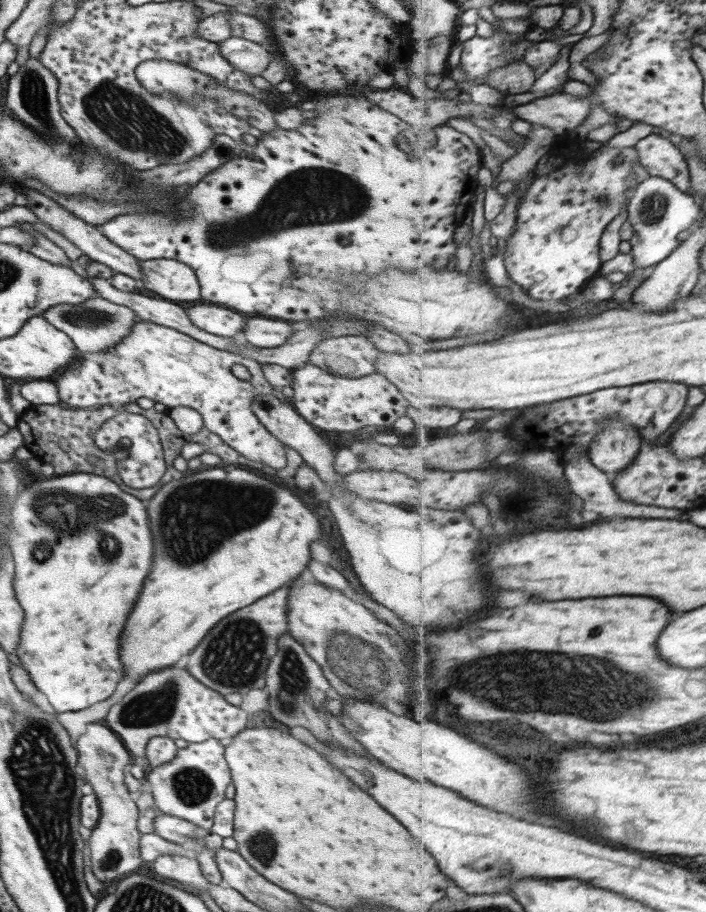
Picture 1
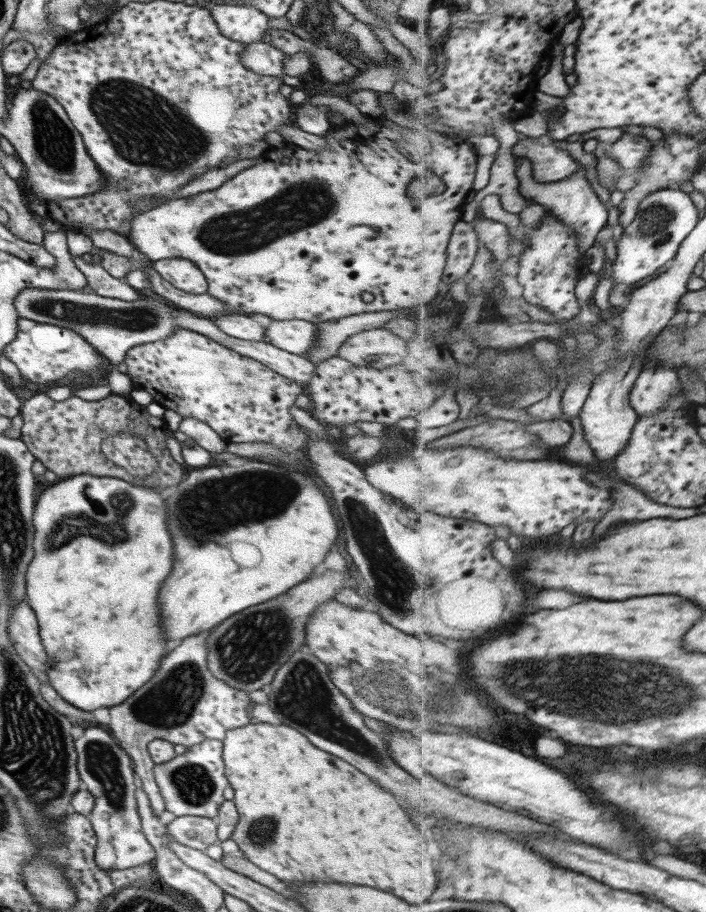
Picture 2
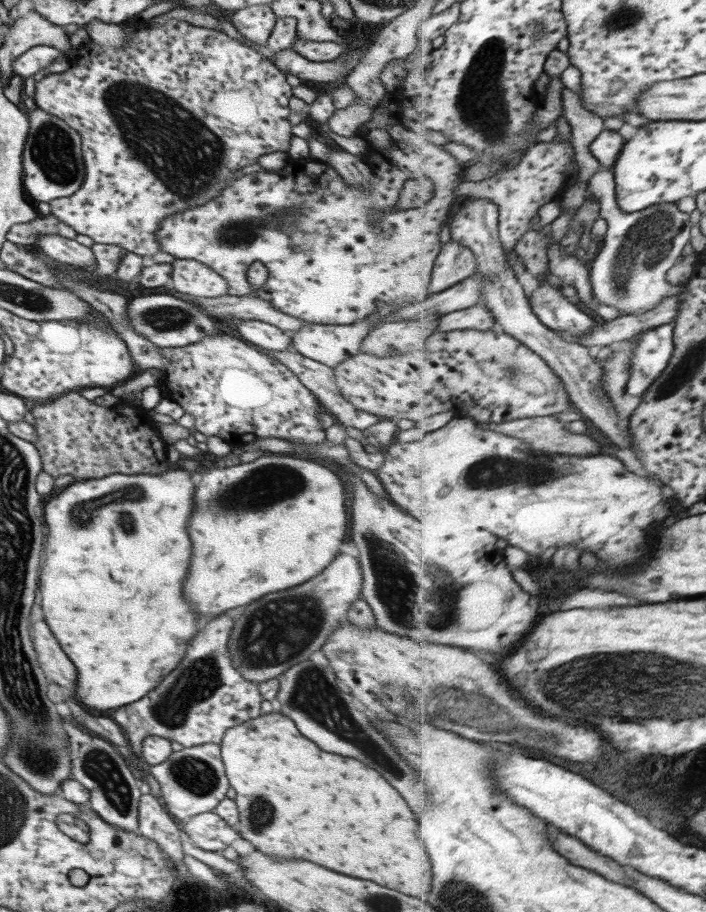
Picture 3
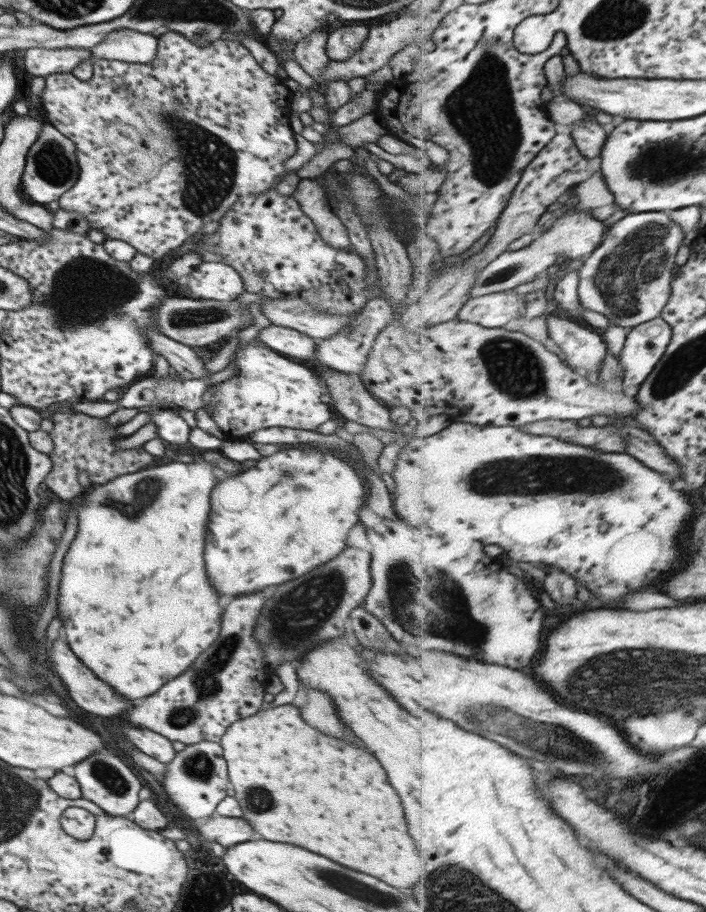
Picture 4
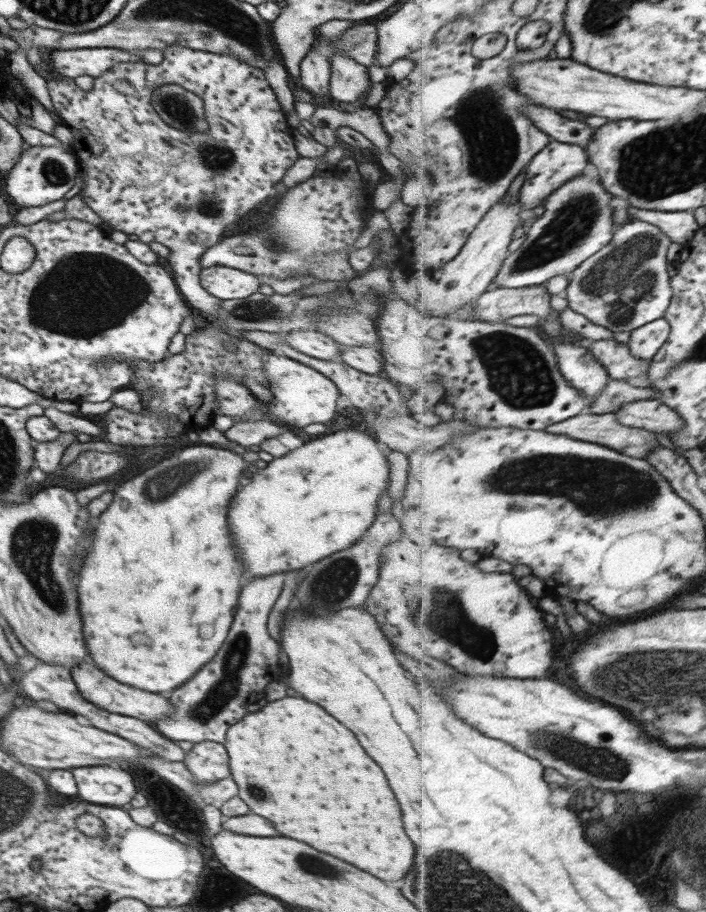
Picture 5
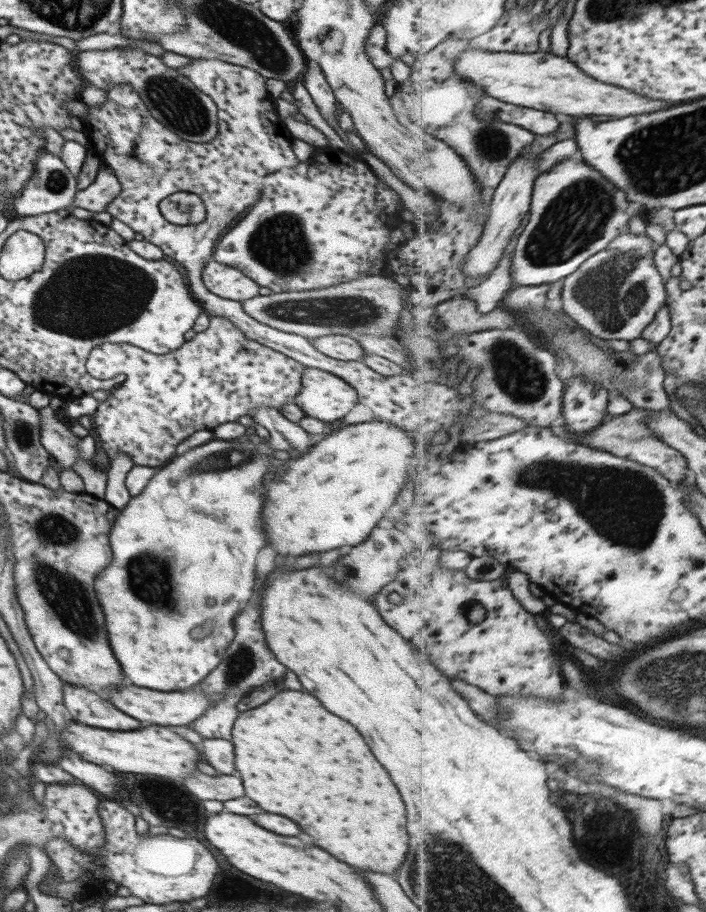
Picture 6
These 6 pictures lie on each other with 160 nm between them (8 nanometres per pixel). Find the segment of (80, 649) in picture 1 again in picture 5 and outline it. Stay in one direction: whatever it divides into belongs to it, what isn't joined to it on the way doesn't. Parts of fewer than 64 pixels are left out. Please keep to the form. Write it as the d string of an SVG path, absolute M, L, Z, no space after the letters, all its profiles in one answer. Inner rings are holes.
M194 445L185 447L178 454L163 459L154 466L145 469L141 474L121 483L112 491L112 499L109 506L99 515L92 527L92 541L87 549L87 556L83 560L79 582L77 582L77 594L79 594L79 612L83 620L83 632L85 632L85 646L97 664L99 670L113 676L113 680L121 684L129 684L147 692L168 694L181 686L185 680L189 680L203 664L207 664L219 646L224 642L229 630L233 613L237 606L240 592L239 578L243 574L244 566L239 560L233 546L231 536L227 528L227 508L231 496L235 494L239 486L241 472L245 470L247 462L241 456L223 450L214 445Z

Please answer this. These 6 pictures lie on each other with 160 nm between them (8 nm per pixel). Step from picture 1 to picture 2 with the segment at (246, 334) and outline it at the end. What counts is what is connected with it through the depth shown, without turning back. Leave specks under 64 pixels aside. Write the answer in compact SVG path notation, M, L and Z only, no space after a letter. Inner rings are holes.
M298 319L275 321L265 329L264 340L285 352L303 357L316 344L318 326Z

